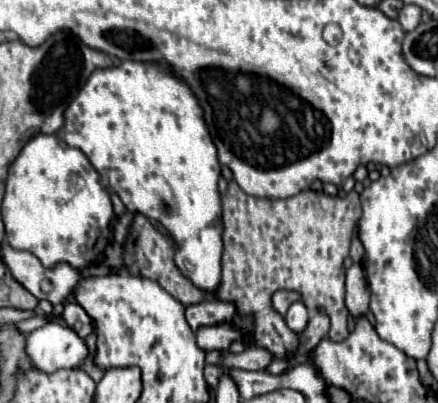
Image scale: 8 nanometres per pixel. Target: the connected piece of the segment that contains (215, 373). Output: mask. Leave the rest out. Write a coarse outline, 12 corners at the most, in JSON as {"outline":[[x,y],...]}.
{"outline":[[207,365],[203,377],[211,387],[217,387],[223,369]]}

